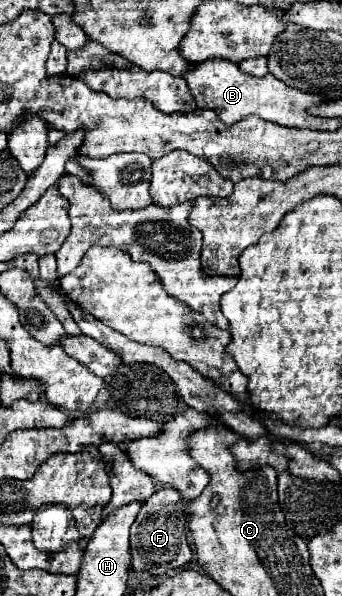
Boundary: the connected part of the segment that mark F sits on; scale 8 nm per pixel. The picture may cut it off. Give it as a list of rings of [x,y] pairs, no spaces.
[[[161,488],[141,506],[137,520],[131,526],[131,568],[135,572],[149,572],[151,576],[165,576],[171,570],[183,568],[191,562],[191,548],[187,544],[187,510],[173,488]]]

